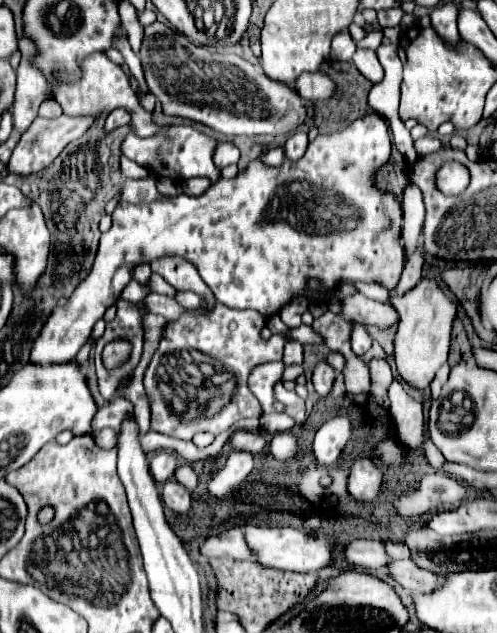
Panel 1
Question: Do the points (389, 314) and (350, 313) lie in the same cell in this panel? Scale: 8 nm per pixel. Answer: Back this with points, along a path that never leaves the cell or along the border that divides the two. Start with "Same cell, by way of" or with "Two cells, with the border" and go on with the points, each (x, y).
Same cell, by way of (369, 318)

